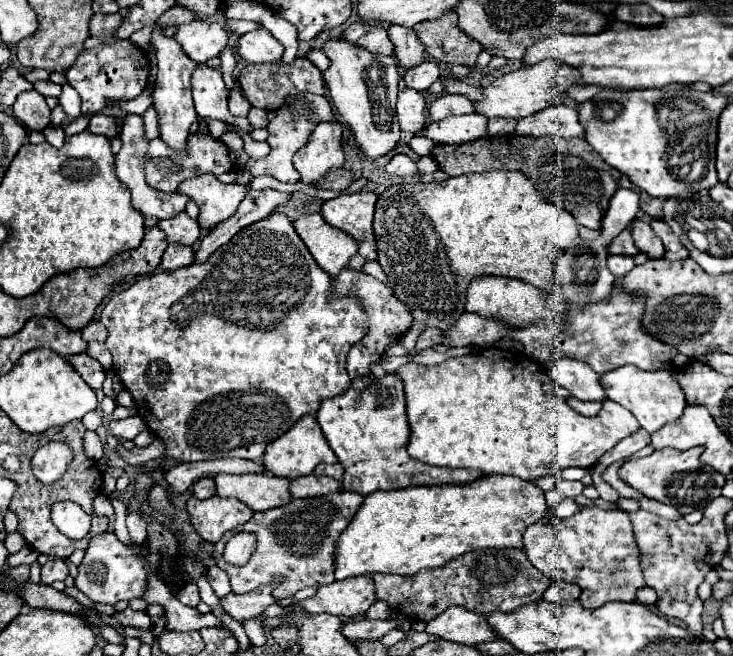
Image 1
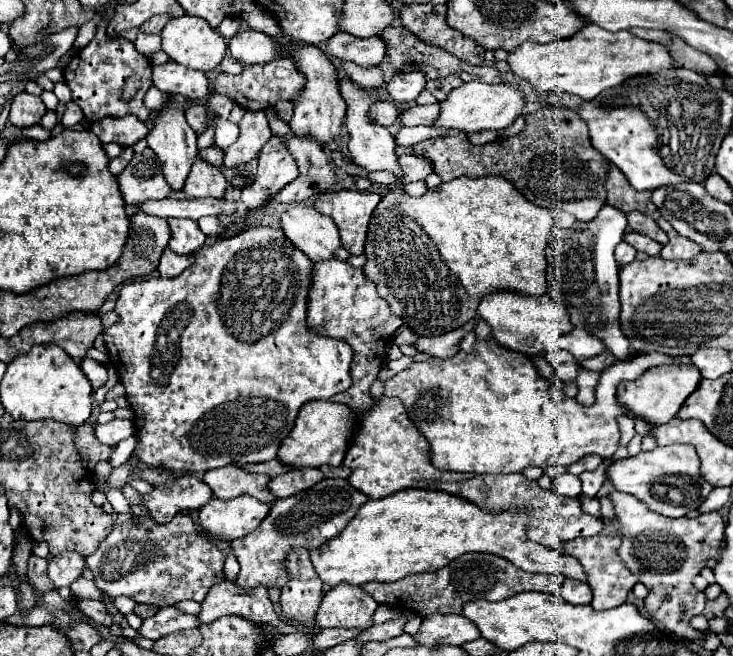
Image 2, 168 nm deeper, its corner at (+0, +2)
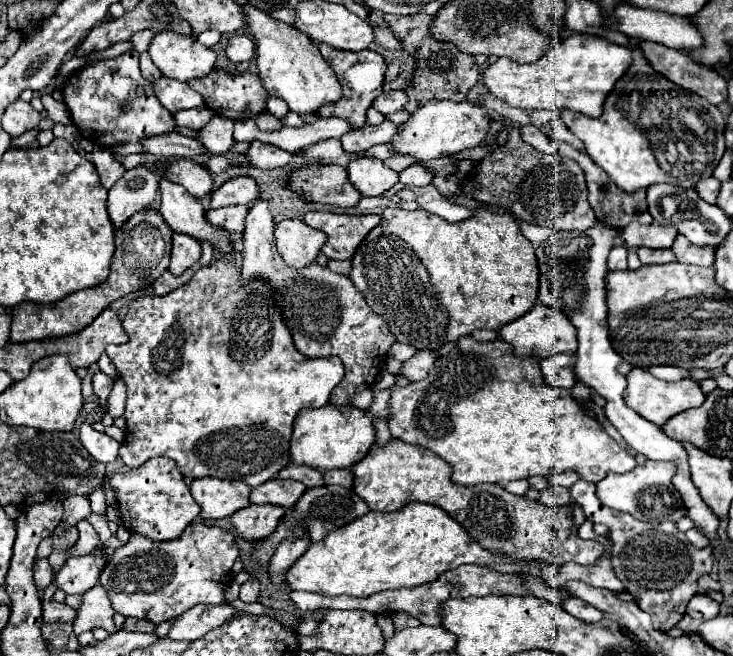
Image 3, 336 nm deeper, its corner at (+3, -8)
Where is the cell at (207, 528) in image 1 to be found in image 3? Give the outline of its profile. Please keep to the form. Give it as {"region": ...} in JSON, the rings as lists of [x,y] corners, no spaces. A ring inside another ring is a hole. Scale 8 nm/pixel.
{"region":[[[251,505],[233,513],[229,521],[241,539],[257,541],[265,539],[267,535],[271,535],[271,531],[275,531],[275,523],[279,523],[283,511],[285,509],[277,505]]]}

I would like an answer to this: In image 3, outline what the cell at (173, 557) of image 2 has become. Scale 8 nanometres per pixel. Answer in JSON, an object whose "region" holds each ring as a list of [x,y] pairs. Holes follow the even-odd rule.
{"region":[[[191,523],[185,527],[181,537],[171,541],[151,541],[143,537],[141,533],[131,533],[129,541],[107,557],[107,563],[99,575],[99,583],[109,593],[111,605],[117,613],[125,617],[137,617],[153,621],[155,625],[179,617],[183,611],[207,603],[207,605],[219,605],[223,603],[223,591],[229,585],[229,571],[239,555],[235,537],[229,531],[223,531],[219,527],[205,527],[201,523]]]}

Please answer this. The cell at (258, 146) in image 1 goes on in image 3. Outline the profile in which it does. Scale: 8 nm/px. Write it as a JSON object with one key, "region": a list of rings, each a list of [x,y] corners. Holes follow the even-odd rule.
{"region":[[[203,105],[203,107],[195,107],[195,109],[173,113],[173,119],[175,119],[177,127],[189,127],[189,129],[199,131],[213,119],[213,111],[209,111],[209,107]]]}

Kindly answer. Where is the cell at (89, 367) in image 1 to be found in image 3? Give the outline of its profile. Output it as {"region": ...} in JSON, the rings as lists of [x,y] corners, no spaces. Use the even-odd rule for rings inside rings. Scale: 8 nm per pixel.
{"region":[[[97,373],[95,377],[93,377],[93,391],[95,391],[95,395],[99,397],[99,399],[107,399],[107,395],[109,395],[109,391],[111,391],[111,387],[113,387],[113,379],[111,377],[107,377],[105,373]]]}

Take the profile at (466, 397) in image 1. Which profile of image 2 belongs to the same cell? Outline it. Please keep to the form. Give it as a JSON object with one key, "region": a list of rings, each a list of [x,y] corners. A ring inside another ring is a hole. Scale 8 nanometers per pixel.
{"region":[[[482,339],[482,345],[476,343],[474,351],[472,353],[464,353],[464,351],[458,351],[456,355],[448,357],[448,359],[430,359],[430,361],[422,361],[422,363],[412,363],[408,369],[400,371],[398,375],[394,375],[392,379],[388,379],[384,383],[384,395],[386,397],[398,397],[402,401],[402,405],[406,407],[408,411],[408,417],[410,421],[416,425],[416,429],[430,441],[432,445],[432,463],[434,467],[442,469],[442,471],[458,471],[458,473],[520,473],[522,469],[526,467],[540,467],[540,469],[546,469],[550,465],[562,465],[562,467],[568,467],[570,463],[576,463],[578,459],[586,457],[586,455],[598,455],[602,459],[610,459],[614,455],[614,451],[618,449],[618,441],[620,441],[620,429],[618,429],[618,423],[616,423],[616,417],[622,415],[620,413],[620,407],[618,407],[618,401],[614,397],[616,393],[616,387],[618,383],[622,383],[624,379],[636,379],[638,375],[642,375],[648,367],[652,365],[660,365],[660,363],[666,363],[666,355],[662,353],[648,353],[648,355],[638,355],[634,357],[632,361],[624,363],[624,361],[618,361],[614,365],[610,365],[610,369],[606,369],[602,375],[600,375],[600,381],[598,381],[598,389],[596,389],[596,403],[586,407],[586,405],[580,405],[576,399],[570,399],[562,393],[560,387],[552,385],[550,381],[546,381],[544,377],[538,375],[534,363],[530,357],[518,353],[518,351],[512,351],[512,349],[506,349],[502,347],[498,341],[494,339]]]}

